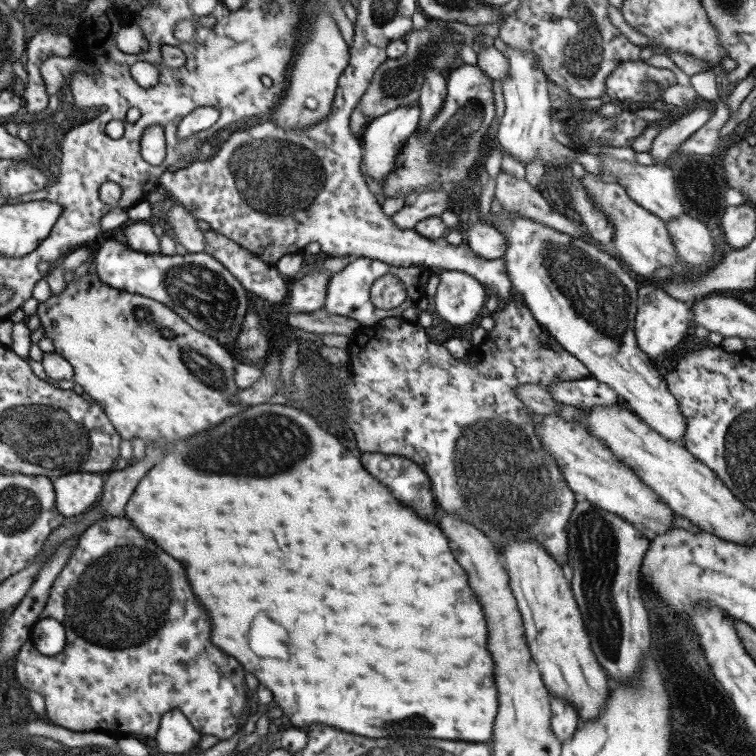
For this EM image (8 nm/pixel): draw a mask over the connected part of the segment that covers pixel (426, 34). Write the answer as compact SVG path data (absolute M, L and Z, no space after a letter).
M429 18L424 30L413 29L407 34L407 51L397 59L386 59L376 70L366 92L359 100L358 106L367 118L376 118L388 114L390 110L415 103L419 100L426 71L432 67L438 69L446 78L454 68L464 62L459 57L463 45L462 36L449 31L444 22Z

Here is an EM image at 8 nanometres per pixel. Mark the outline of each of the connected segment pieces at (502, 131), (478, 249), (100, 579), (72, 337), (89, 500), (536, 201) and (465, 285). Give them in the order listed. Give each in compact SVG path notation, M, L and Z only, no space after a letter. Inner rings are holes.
M507 46L504 54L509 60L509 73L501 82L505 100L505 114L497 131L498 144L503 152L507 152L524 165L539 158L546 169L553 167L569 167L573 162L580 162L588 173L601 174L601 160L598 156L582 150L562 145L561 141L552 135L552 120L554 110L549 93L549 79L542 70L539 58L529 50L518 50Z
M481 221L468 229L467 245L486 260L503 258L507 249L507 238L494 226Z
M124 516L106 517L95 521L81 535L77 547L71 554L69 563L60 571L58 578L53 582L50 588L50 595L44 610L39 618L53 618L64 626L66 631L66 644L62 648L62 652L52 656L42 654L32 642L27 640L19 650L16 657L16 676L20 680L20 684L32 692L38 692L45 700L47 717L50 723L63 726L68 730L76 730L86 735L86 730L102 730L114 736L122 736L122 734L142 734L142 736L157 735L159 724L163 714L169 710L178 709L188 718L192 726L201 734L212 734L220 740L230 738L236 732L236 729L245 724L248 716L246 712L248 704L246 704L246 688L244 688L244 670L240 664L240 672L238 672L238 662L230 656L226 656L224 652L220 652L212 642L210 642L210 622L208 622L208 614L200 608L198 600L194 598L190 584L186 580L184 568L178 560L174 560L172 556L166 556L166 552L162 548L158 548L156 544L148 542Z
M93 270L82 277L74 277L73 280L66 283L66 288L59 294L51 293L50 298L41 302L37 310L36 315L40 318L40 326L44 330L44 336L52 340L54 351L73 366L75 372L73 382L80 385L84 389L84 393L89 394L103 408L106 416L110 419L110 422L122 439L131 441L133 438L139 438L146 443L154 441L162 446L163 450L168 450L168 448L172 450L172 445L176 441L194 436L198 432L204 432L204 430L220 424L222 420L226 420L230 416L236 416L238 412L252 407L250 404L240 404L242 408L238 408L238 406L232 406L230 400L228 400L230 396L237 395L238 390L241 391L241 388L234 384L236 378L234 376L234 360L232 360L232 356L226 350L226 346L218 344L218 341L214 340L212 336L190 328L184 321L184 318L170 310L167 306L164 306L161 302L104 284L98 273Z
M75 472L52 480L57 509L68 519L79 519L98 502L103 491L102 473Z
M502 170L495 183L495 196L506 212L519 214L521 218L529 218L548 228L580 238L580 225L560 212L551 210L542 193L525 177L516 178Z
M442 270L434 296L436 312L450 325L470 324L485 309L485 286L467 272Z

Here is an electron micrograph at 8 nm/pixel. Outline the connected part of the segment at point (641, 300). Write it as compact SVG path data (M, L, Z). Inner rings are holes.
M647 285L638 289L637 314L635 318L635 336L638 348L652 360L664 352L673 349L687 334L692 331L689 305L685 301L670 296L660 287Z

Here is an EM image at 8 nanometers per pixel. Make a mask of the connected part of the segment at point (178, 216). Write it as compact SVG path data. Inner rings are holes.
M171 196L170 201L173 203L167 218L169 218L169 226L171 226L177 242L180 242L188 253L205 252L205 236L196 225L197 218L187 212L184 205L177 202L174 197Z

